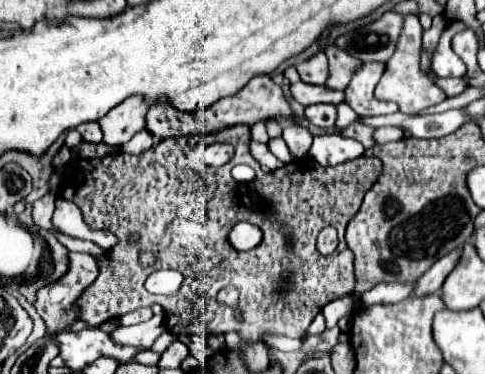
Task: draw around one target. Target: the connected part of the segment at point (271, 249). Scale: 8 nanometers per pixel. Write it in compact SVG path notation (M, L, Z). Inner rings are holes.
M233 126L233 128L227 128L227 130L221 130L221 132L213 134L211 140L207 140L207 142L227 142L227 144L231 144L231 146L235 148L233 160L231 160L229 164L221 166L221 168L209 168L209 170L207 170L207 168L199 168L197 162L195 162L195 146L197 146L199 140L201 140L199 136L183 138L183 142L179 142L179 140L175 138L175 140L163 140L163 142L159 142L159 144L153 144L147 152L143 152L143 154L139 154L139 156L131 156L131 154L109 154L109 156L105 156L105 158L95 158L95 160L85 160L85 158L75 156L75 158L71 158L71 160L67 162L67 168L65 168L65 172L63 172L63 182L61 182L61 188L59 188L59 190L61 190L61 196L67 198L67 200L71 200L71 202L75 202L75 204L81 208L83 220L85 220L85 224L87 224L89 228L93 228L93 230L109 230L109 232L113 232L113 234L119 238L117 246L109 252L109 256L105 256L105 258L101 258L101 260L97 262L97 264L99 264L99 278L97 278L97 280L83 292L83 296L79 298L81 320L85 320L85 322L91 324L91 326L101 326L101 324L105 324L107 320L111 320L111 318L121 318L123 314L127 314L127 312L131 312L131 310L137 310L137 308L143 308L143 306L151 306L151 304L161 304L163 310L165 310L165 316L167 316L167 326L169 326L169 330L171 330L173 334L181 334L181 332L183 332L183 312L191 312L191 320L203 320L203 324L207 326L207 332L209 332L209 334L225 334L225 332L235 330L235 332L239 332L241 338L245 338L245 340L261 340L259 336L261 336L261 334L267 334L267 332L269 332L269 334L291 336L291 338L301 338L301 336L305 334L305 330L309 328L309 324L313 322L313 318L323 310L323 304L329 304L331 300L337 300L339 296L353 294L353 290L355 290L353 256L351 256L351 250L347 248L345 238L343 238L343 236L345 236L345 226L349 224L351 216L355 216L355 212L359 212L359 206L361 206L361 200L363 200L365 192L375 184L375 180L379 178L379 172L383 172L381 162L379 162L375 156L371 156L371 158L361 156L361 158L349 160L349 162L345 162L345 164L339 164L339 166L335 166L335 168L333 168L333 166L331 166L331 168L323 168L321 164L317 164L313 158L307 156L307 158L301 158L301 160L293 160L293 162L289 162L287 166L283 166L283 168L279 168L279 170L275 170L275 172L267 172L267 174L265 174L265 172L261 172L259 162L249 154L249 140L251 140L249 128L247 128L247 126ZM239 162L241 162L241 164L249 164L249 166L257 172L257 178L251 180L251 182L247 182L247 184L235 182L235 180L231 178L231 164L239 164ZM179 216L185 216L193 226L197 226L197 230L191 230L187 236L185 236L185 234L183 234L183 236L177 236L177 234L169 232L169 224L171 224L175 218L179 218ZM237 222L251 222L251 224L259 226L259 228L263 230L263 242L261 242L257 248L249 250L249 252L237 252L237 250L233 250L233 248L229 246L229 242L227 242L227 234L229 234L229 230L231 230ZM325 226L335 226L337 232L339 232L339 246L337 246L337 250L335 250L331 256L321 256L321 254L317 252L317 246L315 246L317 234L319 234ZM139 250L151 250L151 252L157 256L155 266L151 266L151 268L141 268L139 262L137 262ZM161 268L179 270L179 272L185 276L185 282L181 284L181 288L179 288L177 294L173 294L173 296L155 296L155 294L149 294L149 292L145 290L143 282L147 280L147 276L149 276L151 272L155 272L155 270L161 270ZM227 286L233 286L233 288L239 290L239 304L237 304L237 308L231 308L231 306L225 306L225 304L219 304L219 302L217 302L219 290L223 290L223 288L227 288Z

